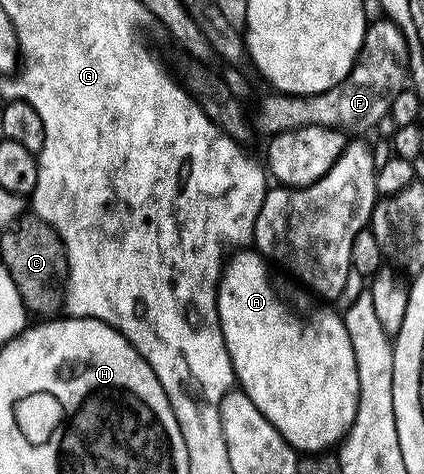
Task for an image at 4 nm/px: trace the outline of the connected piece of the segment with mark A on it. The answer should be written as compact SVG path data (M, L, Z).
M240 249L225 260L222 277L218 281L218 320L222 322L222 336L234 366L234 377L237 386L248 397L252 397L252 401L260 409L260 413L264 413L264 417L268 417L268 421L272 421L274 428L284 437L284 441L288 441L290 447L299 453L326 453L341 444L347 433L350 432L350 427L356 417L358 403L356 353L353 352L352 341L349 339L348 329L343 316L333 306L319 301L313 294L303 290L301 286L295 285L293 282L290 282L290 284L285 283L282 279L277 279L270 272L269 266L271 267L271 264L266 256L257 250Z

